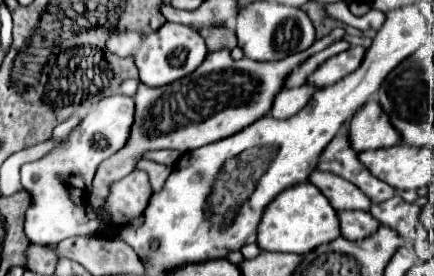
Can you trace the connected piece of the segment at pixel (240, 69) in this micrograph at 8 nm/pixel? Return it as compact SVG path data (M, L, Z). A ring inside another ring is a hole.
M336 28L328 36L316 40L308 50L274 62L256 62L250 58L232 60L228 50L218 50L208 54L198 70L174 84L162 88L148 88L140 84L134 96L136 122L132 126L130 140L118 154L100 164L92 182L90 206L104 208L106 198L110 194L110 186L134 170L142 152L162 148L188 152L212 144L214 140L218 142L222 138L234 136L236 132L264 118L270 112L270 104L274 102L276 94L284 88L284 82L292 74L292 70L298 68L312 54L328 48L332 42L342 40L344 35L345 30Z

